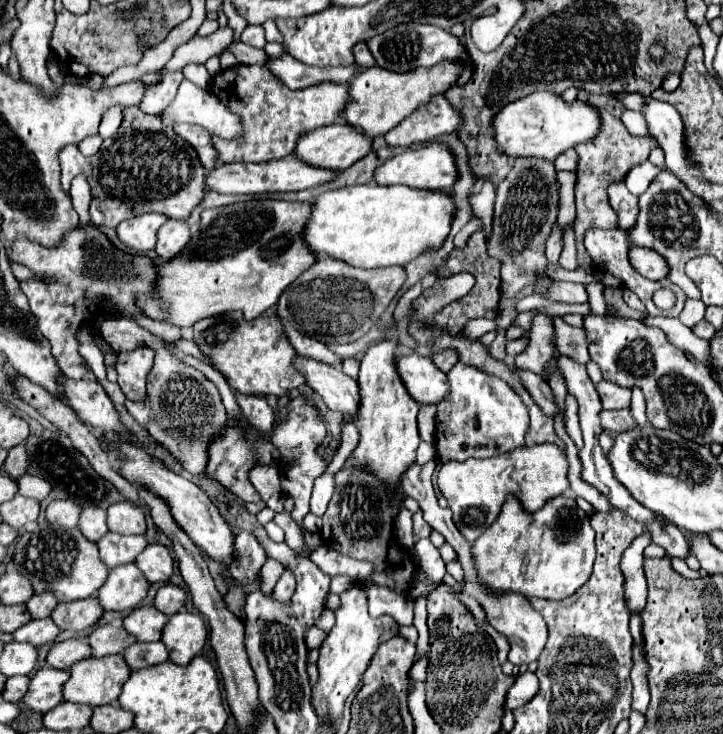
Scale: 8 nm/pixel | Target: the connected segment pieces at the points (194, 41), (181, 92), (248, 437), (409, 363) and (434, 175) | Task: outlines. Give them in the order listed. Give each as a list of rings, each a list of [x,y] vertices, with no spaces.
[[[219,28],[213,34],[200,37],[192,36],[186,44],[178,46],[172,60],[164,66],[164,72],[182,70],[186,64],[204,64],[210,56],[218,56],[232,42],[232,28]]]
[[[182,80],[176,98],[162,110],[160,120],[166,126],[180,122],[198,124],[220,138],[238,138],[242,132],[238,116],[220,104],[216,96],[212,96],[208,90],[198,88],[190,80]]]
[[[228,416],[226,422],[226,432],[222,436],[218,436],[218,440],[210,442],[208,448],[208,464],[206,464],[206,476],[220,482],[228,492],[236,494],[238,498],[242,498],[244,502],[260,502],[260,496],[256,492],[256,488],[250,484],[248,480],[248,472],[250,468],[254,468],[258,464],[256,460],[256,452],[252,448],[254,442],[258,440],[270,440],[272,432],[268,436],[264,436],[262,432],[258,432],[254,426],[242,426],[240,422],[236,422],[234,418]]]
[[[416,352],[398,354],[396,368],[406,390],[418,400],[418,404],[438,404],[446,398],[450,390],[446,374],[434,366],[432,358],[424,358]]]
[[[428,144],[422,146],[418,150],[406,150],[404,154],[396,154],[394,158],[386,160],[384,164],[380,164],[374,170],[374,182],[380,186],[392,186],[392,184],[402,184],[402,186],[410,186],[410,188],[418,188],[418,190],[450,190],[456,182],[458,174],[456,174],[456,166],[454,166],[454,158],[448,150],[446,144]]]

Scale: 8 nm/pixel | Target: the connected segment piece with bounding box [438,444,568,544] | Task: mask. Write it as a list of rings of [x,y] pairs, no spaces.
[[[536,444],[486,460],[446,462],[438,472],[438,488],[448,500],[456,528],[472,544],[498,518],[508,494],[514,494],[526,512],[536,512],[542,504],[560,496],[568,488],[568,462],[556,444]]]

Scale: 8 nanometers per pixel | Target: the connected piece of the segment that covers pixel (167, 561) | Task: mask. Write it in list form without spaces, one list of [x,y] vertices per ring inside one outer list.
[[[148,544],[148,548],[136,558],[136,566],[144,572],[148,582],[166,584],[174,572],[174,556],[162,544]]]

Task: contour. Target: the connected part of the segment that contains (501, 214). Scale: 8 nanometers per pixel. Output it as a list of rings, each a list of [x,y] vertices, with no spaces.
[[[516,158],[512,172],[496,190],[494,230],[488,254],[502,262],[502,296],[516,296],[526,284],[536,282],[536,272],[546,270],[544,244],[558,216],[558,184],[554,162],[540,158]]]

